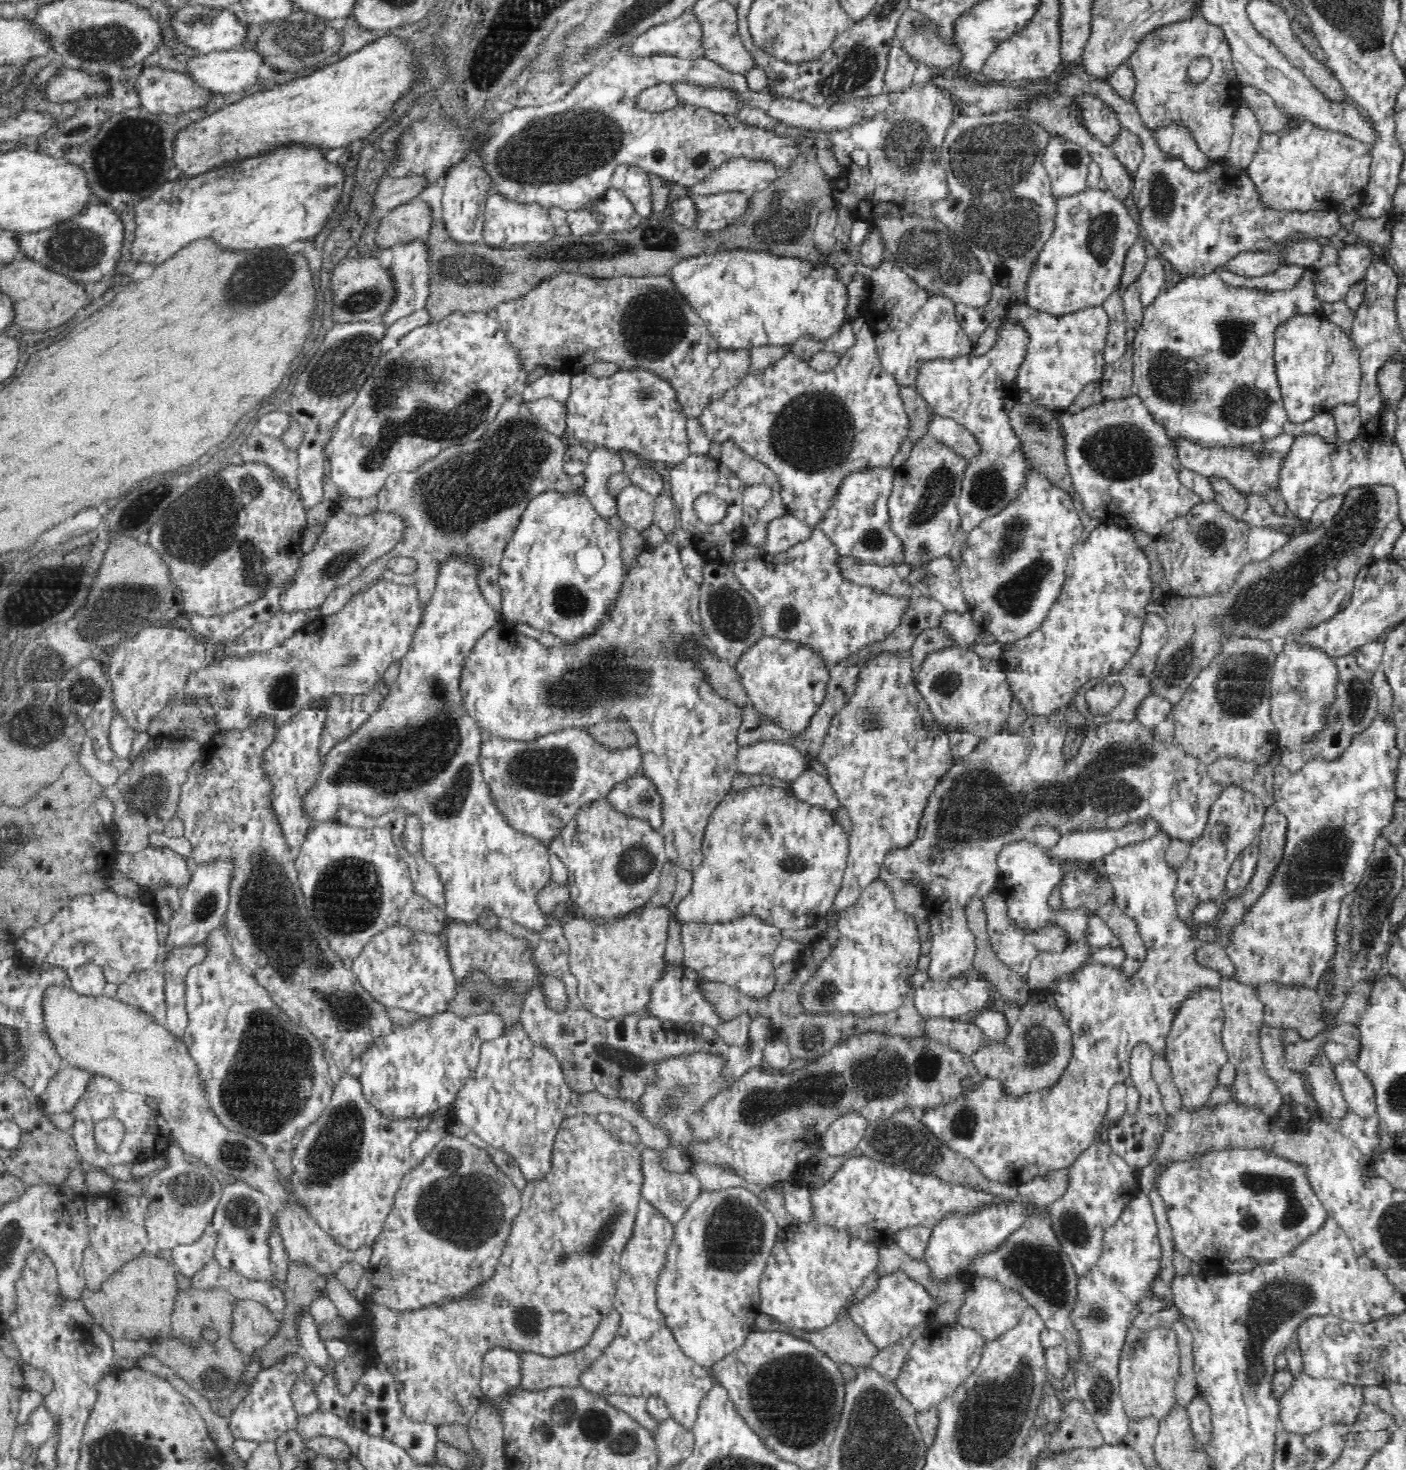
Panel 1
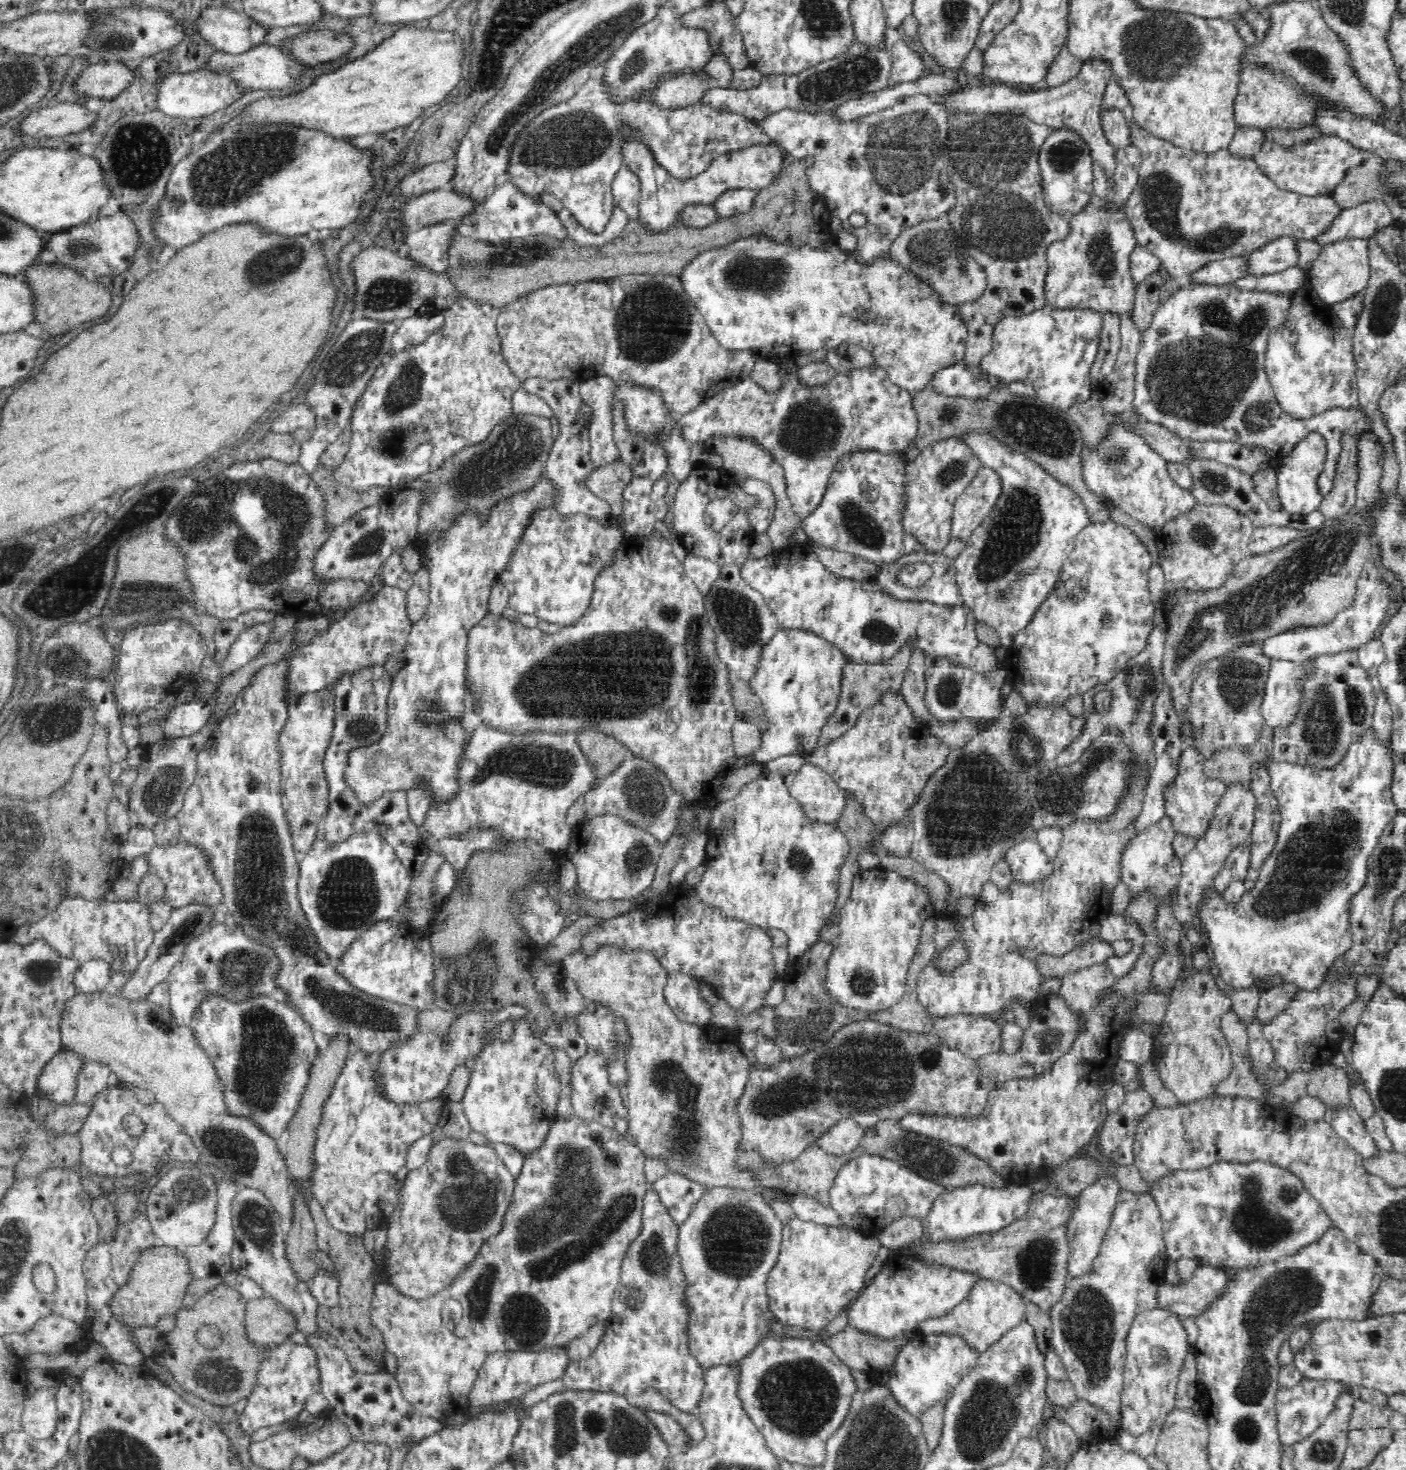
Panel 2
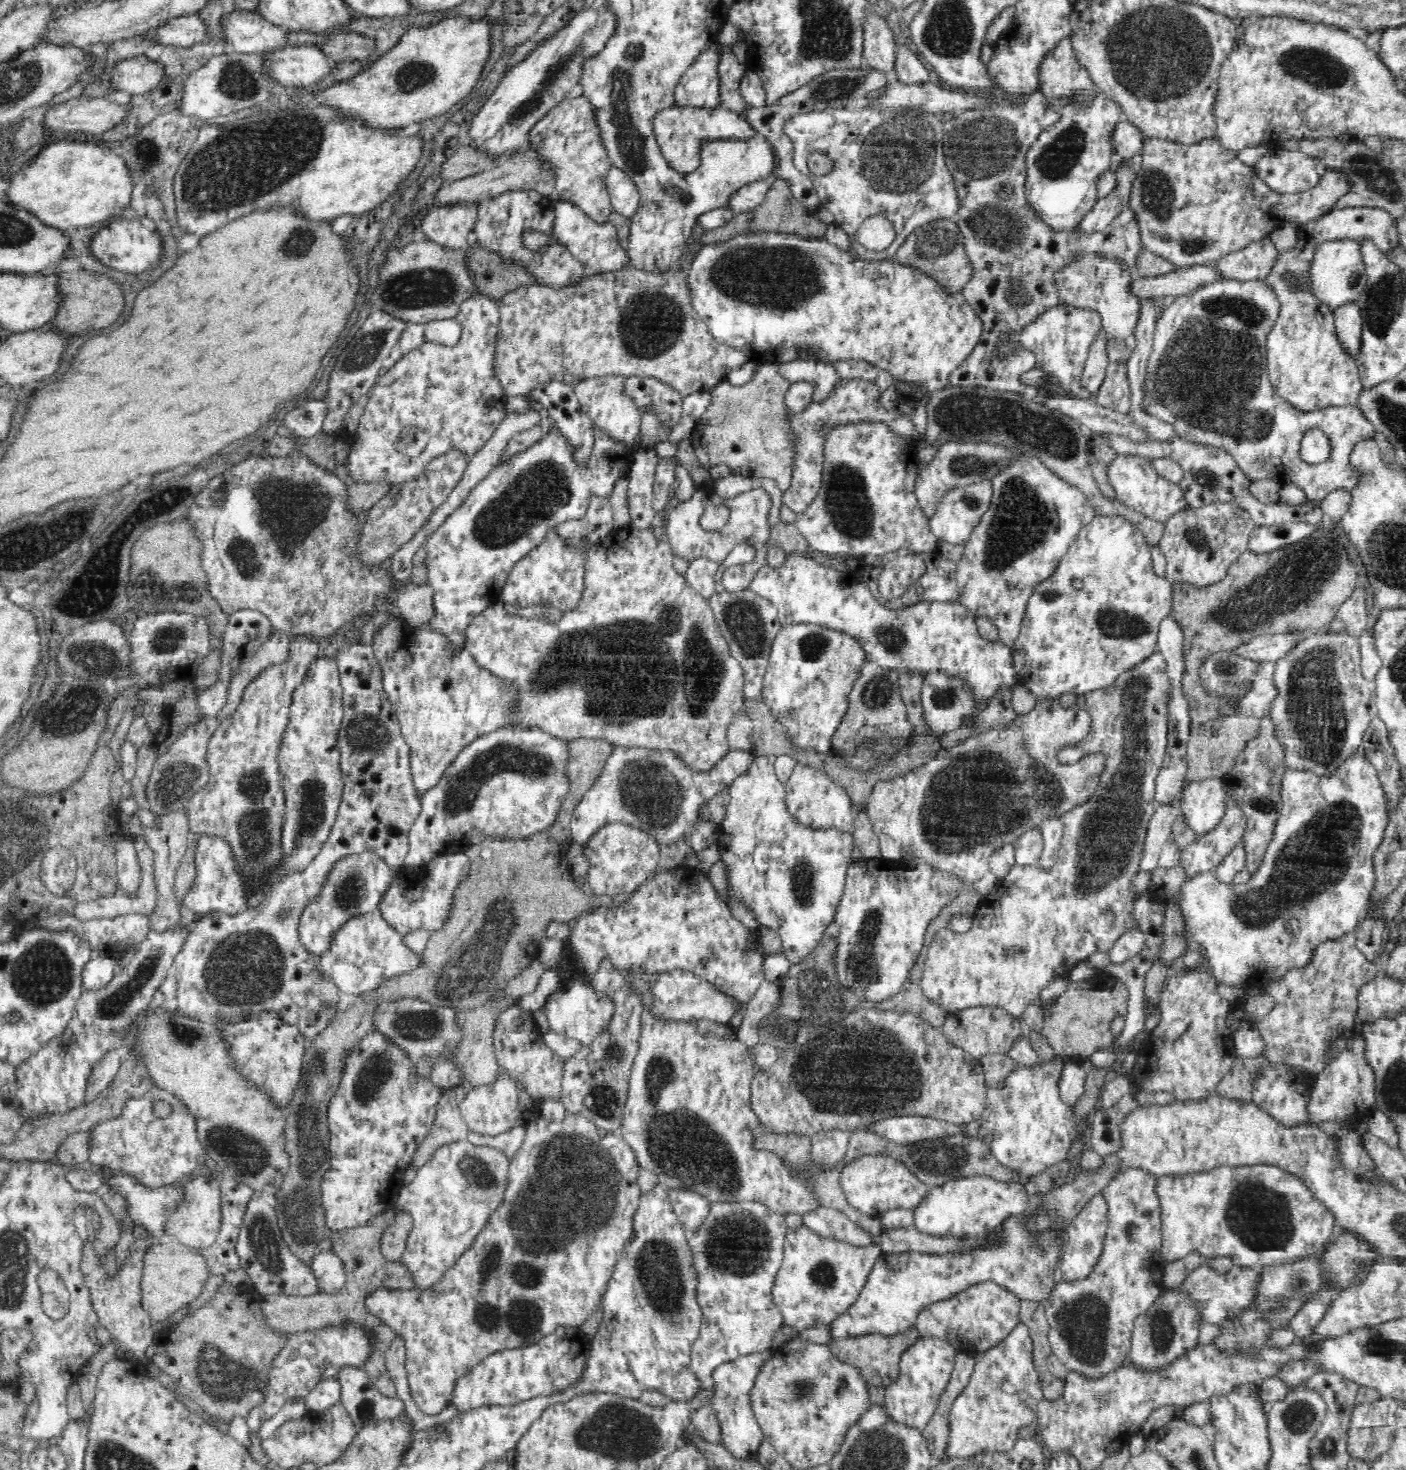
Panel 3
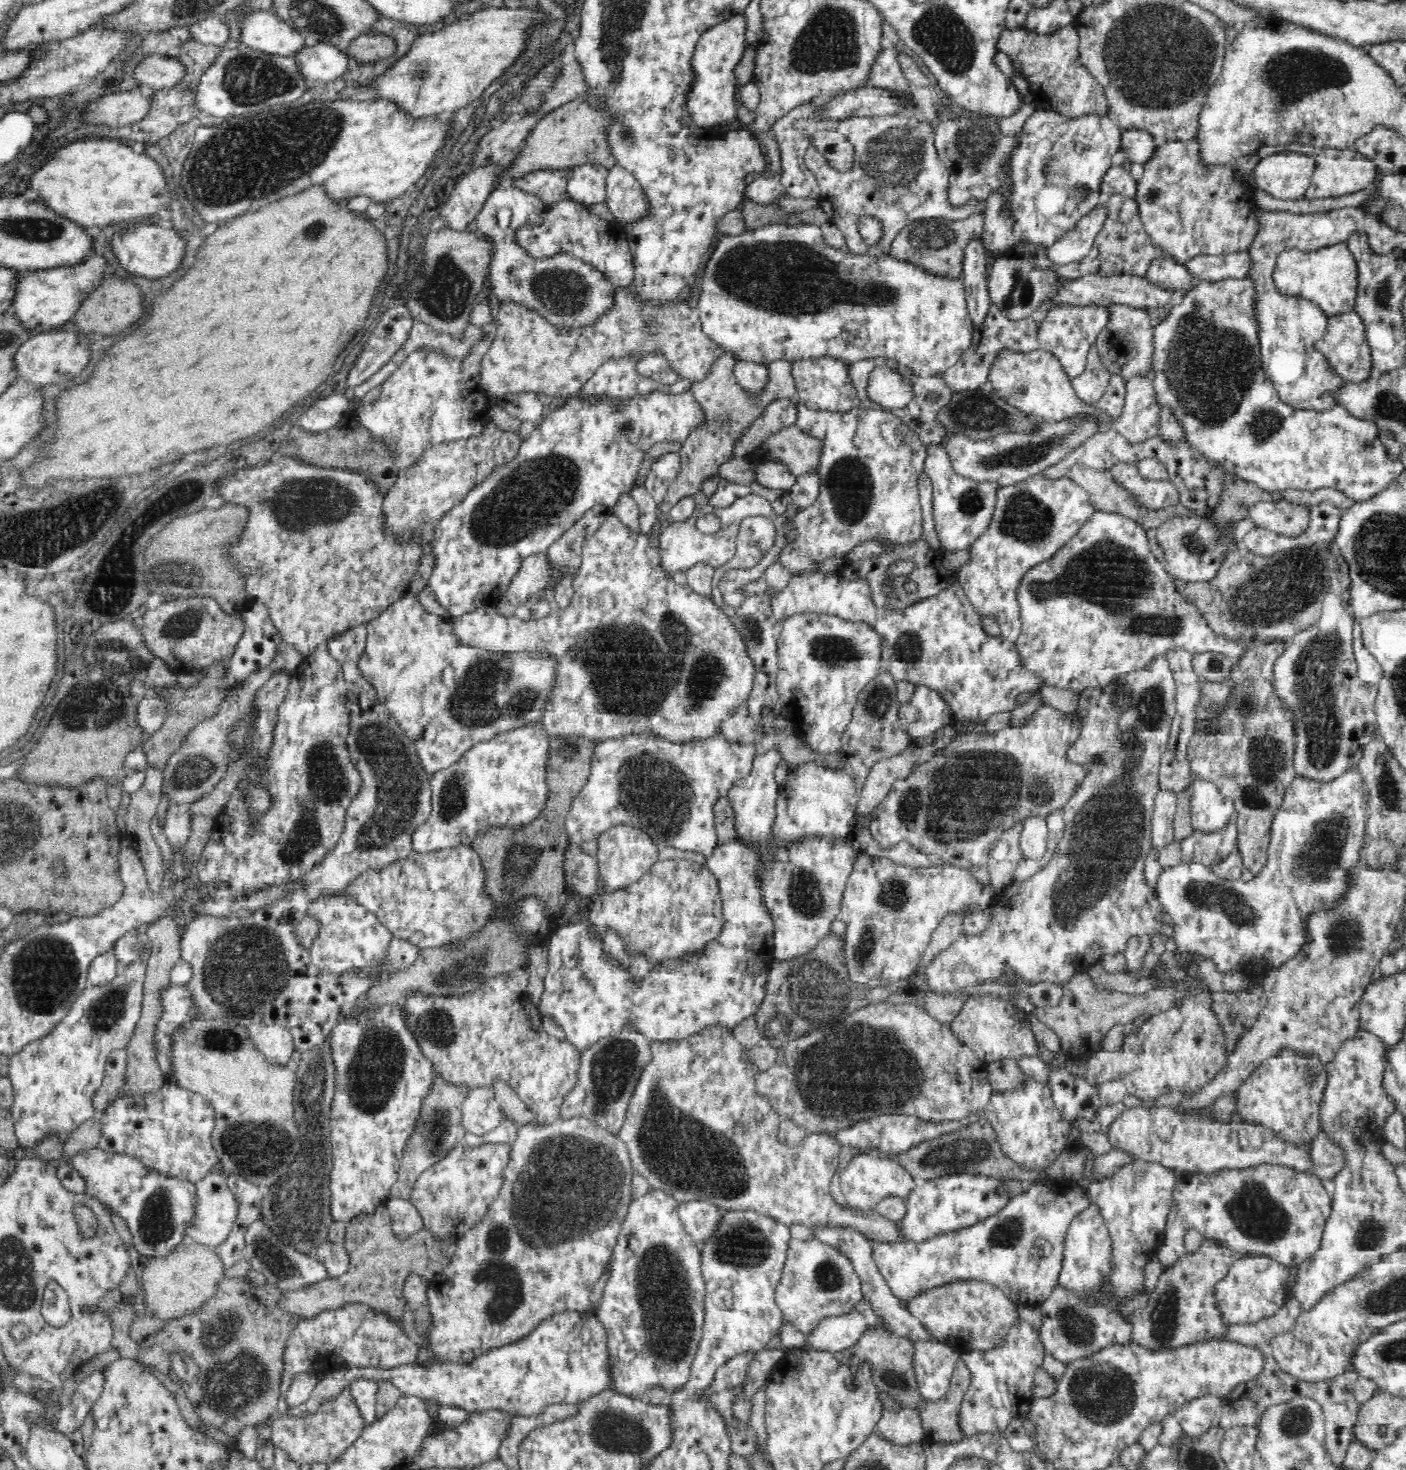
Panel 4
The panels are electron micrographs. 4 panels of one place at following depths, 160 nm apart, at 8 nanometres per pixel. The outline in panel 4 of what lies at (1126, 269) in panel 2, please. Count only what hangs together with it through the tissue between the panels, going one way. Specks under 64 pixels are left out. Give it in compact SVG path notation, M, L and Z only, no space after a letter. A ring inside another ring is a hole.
M1110 304L1104 308L1108 312L1108 322L1098 333L1094 344L1102 362L1111 374L1122 375L1125 379L1134 372L1146 372L1146 368L1149 368L1152 332L1147 312L1126 304Z

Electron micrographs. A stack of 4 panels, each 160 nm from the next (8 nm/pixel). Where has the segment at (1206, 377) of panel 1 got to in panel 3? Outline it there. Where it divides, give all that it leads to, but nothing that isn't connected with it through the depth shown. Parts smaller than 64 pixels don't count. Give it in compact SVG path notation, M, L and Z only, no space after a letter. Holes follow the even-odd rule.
M1224 278L1220 280L1220 282L1212 282L1197 288L1192 292L1182 293L1181 295L1176 296L1174 302L1172 302L1168 308L1164 308L1164 312L1162 311L1157 317L1153 334L1152 350L1147 362L1143 385L1141 386L1143 397L1139 406L1141 406L1141 410L1148 416L1172 423L1178 433L1178 437L1188 442L1224 448L1234 459L1239 461L1240 467L1242 467L1242 470L1245 471L1250 480L1253 481L1264 477L1275 476L1275 478L1280 481L1280 486L1292 481L1292 483L1296 483L1304 489L1304 493L1308 495L1308 500L1321 502L1325 496L1330 494L1334 489L1345 488L1351 491L1355 487L1357 474L1355 474L1352 467L1350 467L1349 456L1356 443L1366 439L1372 439L1377 430L1374 428L1374 425L1366 419L1366 415L1364 415L1364 411L1362 411L1359 404L1346 405L1344 407L1330 407L1306 413L1302 412L1302 410L1296 410L1294 406L1290 406L1286 400L1280 398L1276 392L1272 391L1273 386L1271 385L1271 381L1265 378L1268 366L1266 342L1270 330L1272 330L1274 324L1277 324L1277 321L1281 318L1280 310L1280 299L1278 299L1276 291L1268 286L1264 280L1244 282ZM1314 427L1324 431L1324 434L1330 439L1330 456L1327 458L1326 462L1321 463L1320 465L1304 465L1299 458L1299 444L1302 440L1303 432Z

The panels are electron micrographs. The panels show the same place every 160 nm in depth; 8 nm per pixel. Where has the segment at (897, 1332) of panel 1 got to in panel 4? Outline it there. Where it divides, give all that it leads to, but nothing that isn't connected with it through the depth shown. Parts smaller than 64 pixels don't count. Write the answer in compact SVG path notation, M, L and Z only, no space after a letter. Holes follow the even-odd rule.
M1047 1179L1046 1182L1032 1185L1026 1193L1014 1196L1006 1208L984 1222L919 1243L910 1240L882 1242L874 1247L871 1255L883 1282L891 1290L891 1294L899 1300L899 1304L904 1306L926 1290L934 1290L962 1280L986 1281L993 1284L1020 1306L1041 1305L1047 1298L1051 1298L1054 1287L1059 1284L1069 1224L1076 1213L1086 1210L1090 1205L1089 1196L1080 1191L1076 1182L1066 1179ZM863 1298L849 1313L822 1320L818 1328L807 1335L804 1346L833 1353L856 1344L868 1328L885 1328L883 1325L884 1317L876 1313L870 1299Z

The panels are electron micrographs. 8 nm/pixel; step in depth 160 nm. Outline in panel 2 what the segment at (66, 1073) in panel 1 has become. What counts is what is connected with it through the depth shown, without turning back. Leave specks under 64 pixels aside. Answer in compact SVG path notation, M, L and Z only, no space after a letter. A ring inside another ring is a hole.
M83 1063L75 1076L72 1103L87 1104L108 1084L110 1069L105 1064Z

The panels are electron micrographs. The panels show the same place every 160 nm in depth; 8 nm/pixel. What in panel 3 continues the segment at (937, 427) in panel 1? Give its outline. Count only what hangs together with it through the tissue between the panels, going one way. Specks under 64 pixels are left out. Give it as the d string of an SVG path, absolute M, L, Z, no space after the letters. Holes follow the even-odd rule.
M1014 454L1012 460L1002 468L1001 472L996 473L991 478L991 481L993 484L993 495L990 506L982 515L980 522L974 527L970 538L962 546L963 555L956 563L957 568L955 576L959 590L958 602L964 605L975 617L988 616L998 629L999 641L1012 648L1015 640L1018 638L1030 596L1036 592L1038 584L1044 582L1044 580L1048 580L1048 578L1056 572L1060 560L1064 558L1064 554L1066 554L1070 545L1076 540L1077 534L1083 529L1083 526L1086 526L1094 518L1095 512L1090 508L1087 498L1083 495L1082 491L1072 486L1069 482L1058 478L1058 476L1049 468L1046 468L1046 465L1041 460L1038 460L1038 458L1035 457L1025 457L1024 455L1017 456L1017 454Z

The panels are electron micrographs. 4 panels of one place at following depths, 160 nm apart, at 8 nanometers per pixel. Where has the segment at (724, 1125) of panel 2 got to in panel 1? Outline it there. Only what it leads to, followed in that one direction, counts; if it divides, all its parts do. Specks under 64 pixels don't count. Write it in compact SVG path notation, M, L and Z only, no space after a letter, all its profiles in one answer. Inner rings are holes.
M650 903L626 918L600 922L589 917L568 916L564 933L568 942L570 971L578 981L577 993L585 1012L610 1020L617 1016L646 1015L649 988L665 965L669 910ZM694 1052L690 1056L682 1058L670 1058L666 1062L658 1064L660 1080L656 1084L650 1084L646 1094L642 1096L642 1109L644 1117L658 1130L664 1129L670 1133L672 1146L686 1152L686 1146L690 1144L690 1129L687 1126L687 1116L696 1112L710 1097L714 1096L724 1085L729 1085L732 1080L725 1080L721 1076L723 1060L719 1056L707 1054L707 1052ZM673 1096L673 1102L670 1101ZM666 1103L672 1105L672 1112L665 1114L663 1106Z

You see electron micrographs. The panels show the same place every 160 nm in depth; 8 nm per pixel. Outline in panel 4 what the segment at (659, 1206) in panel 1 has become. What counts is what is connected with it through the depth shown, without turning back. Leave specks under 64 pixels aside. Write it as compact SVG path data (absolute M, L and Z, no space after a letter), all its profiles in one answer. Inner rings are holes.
M690 1199L679 1203L679 1221L685 1231L697 1242L698 1246L709 1237L719 1221L720 1208L709 1201Z

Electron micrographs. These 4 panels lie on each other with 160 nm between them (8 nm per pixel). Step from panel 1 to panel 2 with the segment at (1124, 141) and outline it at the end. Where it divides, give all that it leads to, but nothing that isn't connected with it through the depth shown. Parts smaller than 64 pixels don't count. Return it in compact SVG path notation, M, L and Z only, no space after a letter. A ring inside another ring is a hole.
M1130 142L1124 148L1115 149L1115 161L1117 172L1112 182L1113 191L1107 198L1108 208L1124 207L1124 203L1138 185L1141 150Z

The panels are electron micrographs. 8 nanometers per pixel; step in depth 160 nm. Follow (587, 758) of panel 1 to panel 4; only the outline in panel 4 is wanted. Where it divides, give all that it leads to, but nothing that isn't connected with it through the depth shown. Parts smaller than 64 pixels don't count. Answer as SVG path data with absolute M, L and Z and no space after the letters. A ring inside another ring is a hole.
M540 722L526 724L475 744L458 762L438 770L430 778L430 814L411 836L413 852L432 854L438 850L470 845L486 830L520 829L538 820L538 816L546 810L550 795L546 779L550 739Z

